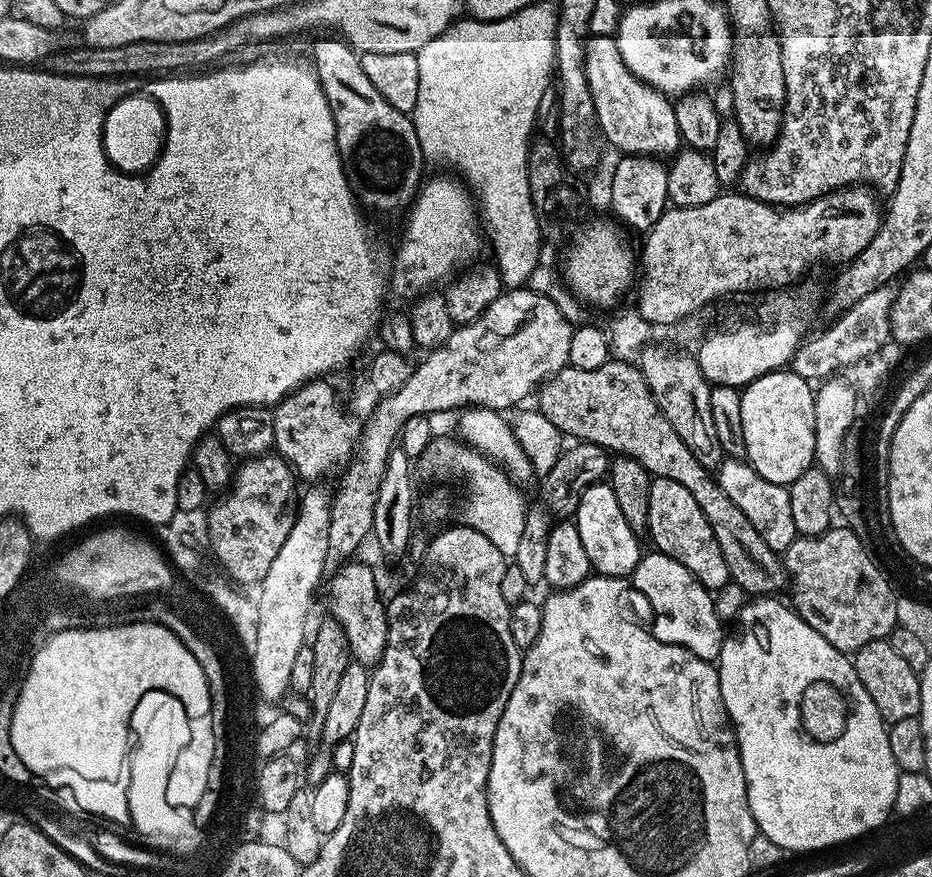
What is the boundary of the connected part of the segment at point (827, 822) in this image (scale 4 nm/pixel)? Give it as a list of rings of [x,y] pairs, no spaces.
[[[771,595],[757,596],[749,599],[740,615],[734,621],[736,629],[729,631],[724,638],[724,645],[720,651],[718,671],[720,674],[720,689],[724,705],[728,711],[728,719],[732,722],[732,729],[736,731],[736,745],[740,747],[742,770],[748,787],[748,801],[752,816],[756,820],[759,835],[770,838],[770,842],[778,842],[778,846],[792,852],[816,852],[819,848],[831,849],[835,839],[840,836],[853,836],[854,830],[872,828],[873,822],[883,825],[883,814],[893,813],[892,793],[898,790],[900,769],[894,762],[894,754],[890,754],[890,738],[888,724],[882,718],[878,706],[874,706],[874,698],[866,694],[866,686],[856,673],[856,665],[845,653],[840,652],[818,630],[814,630],[787,603]]]

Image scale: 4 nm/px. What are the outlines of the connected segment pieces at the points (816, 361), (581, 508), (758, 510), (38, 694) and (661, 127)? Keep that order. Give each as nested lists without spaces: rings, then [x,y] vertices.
[[[892,286],[876,288],[866,298],[854,302],[850,310],[841,312],[831,321],[825,332],[820,332],[816,337],[805,339],[796,355],[792,357],[791,371],[809,382],[822,382],[828,378],[827,370],[835,367],[844,370],[856,357],[864,356],[864,353],[872,352],[877,348],[881,340],[884,340],[887,328],[888,301],[897,296],[897,289]]]
[[[597,482],[580,493],[580,501],[574,513],[574,523],[579,537],[582,538],[583,549],[586,550],[593,573],[617,578],[631,577],[642,555],[641,537],[623,517],[610,485],[606,482]]]
[[[740,458],[725,459],[719,465],[715,477],[720,489],[730,498],[730,502],[734,502],[734,506],[738,506],[738,510],[742,510],[746,518],[750,518],[754,530],[762,534],[766,546],[770,546],[770,550],[774,550],[777,554],[783,554],[798,535],[794,526],[794,514],[790,510],[790,494],[787,487],[783,484],[766,482],[762,474],[755,472],[751,464]]]
[[[134,622],[134,624],[124,624],[121,628],[92,628],[92,626],[85,626],[57,632],[48,637],[38,648],[27,675],[20,685],[24,689],[24,700],[21,700],[14,710],[14,718],[10,726],[10,742],[14,742],[14,750],[18,750],[18,758],[22,758],[22,762],[26,762],[26,766],[33,774],[46,774],[54,766],[78,766],[79,772],[85,772],[86,774],[113,773],[114,766],[120,765],[120,755],[126,751],[126,747],[130,742],[132,715],[135,714],[137,706],[140,705],[140,699],[150,692],[175,692],[178,698],[184,700],[188,718],[194,715],[201,716],[212,711],[208,682],[203,674],[202,666],[198,664],[198,659],[194,658],[194,655],[176,637],[175,633],[160,623]]]
[[[592,36],[585,46],[585,74],[589,82],[590,94],[593,96],[596,111],[596,126],[599,135],[609,140],[620,154],[629,156],[650,156],[668,158],[681,151],[682,141],[678,130],[678,118],[673,101],[663,92],[659,92],[629,70],[618,54],[618,46],[612,36]]]

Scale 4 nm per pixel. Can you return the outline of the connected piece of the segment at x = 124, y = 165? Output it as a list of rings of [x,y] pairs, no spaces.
[[[126,94],[107,112],[103,124],[103,146],[108,160],[115,168],[128,175],[139,175],[159,160],[167,136],[167,124],[163,108],[155,97],[132,95]]]

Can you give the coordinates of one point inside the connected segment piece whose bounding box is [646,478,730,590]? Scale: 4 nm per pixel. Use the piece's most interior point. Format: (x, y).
(680, 530)

